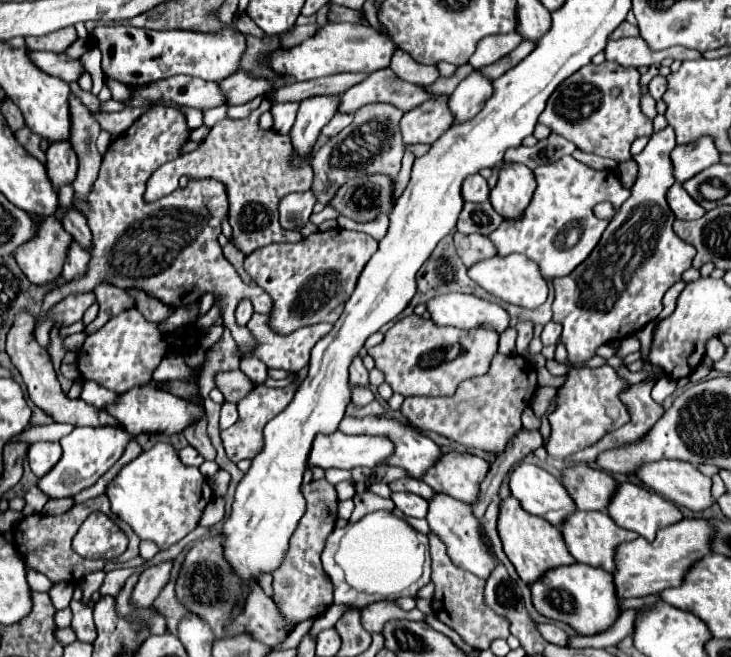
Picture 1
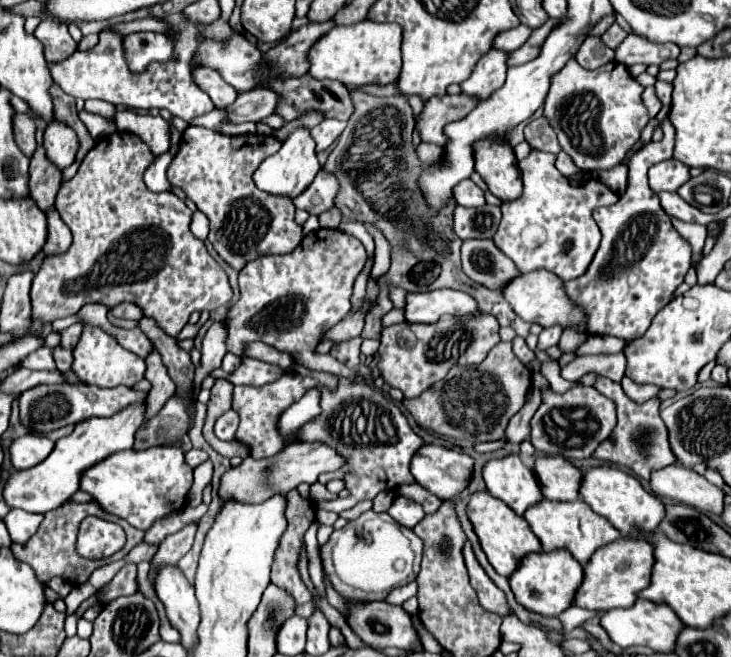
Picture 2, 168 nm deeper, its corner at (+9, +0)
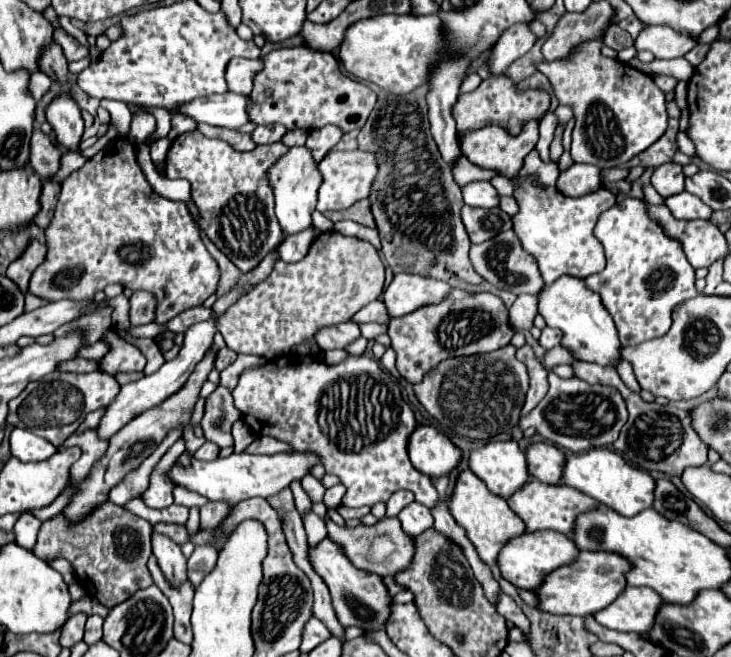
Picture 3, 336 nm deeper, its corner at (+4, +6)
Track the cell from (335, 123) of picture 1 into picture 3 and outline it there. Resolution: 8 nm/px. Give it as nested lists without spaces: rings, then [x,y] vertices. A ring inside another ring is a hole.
[[[327,125],[323,129],[315,129],[309,133],[309,139],[305,145],[311,151],[311,155],[315,157],[315,163],[319,163],[337,145],[341,135],[343,135],[341,129],[335,125]]]

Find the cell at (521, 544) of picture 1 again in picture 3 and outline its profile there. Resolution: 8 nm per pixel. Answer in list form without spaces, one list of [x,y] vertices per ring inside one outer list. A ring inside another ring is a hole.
[[[463,469],[455,481],[453,495],[449,499],[449,511],[455,517],[455,521],[467,531],[467,537],[475,545],[479,557],[493,565],[501,547],[511,539],[525,531],[525,523],[509,509],[507,501],[503,497],[497,497],[487,489],[487,485],[469,469]]]

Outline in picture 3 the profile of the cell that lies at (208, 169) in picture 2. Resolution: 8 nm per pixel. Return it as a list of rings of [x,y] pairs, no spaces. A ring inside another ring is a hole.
[[[195,129],[179,135],[167,153],[167,177],[187,179],[191,183],[191,199],[199,209],[199,229],[205,231],[215,247],[223,251],[243,273],[251,271],[283,239],[273,211],[275,197],[267,171],[287,151],[289,147],[279,141],[241,153],[229,143],[209,139]]]

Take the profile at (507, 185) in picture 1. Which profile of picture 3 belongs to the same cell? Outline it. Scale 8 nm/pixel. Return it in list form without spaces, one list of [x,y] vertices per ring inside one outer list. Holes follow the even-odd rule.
[[[535,121],[525,123],[521,135],[513,137],[509,135],[503,127],[491,125],[491,127],[483,127],[477,131],[465,131],[457,137],[461,153],[475,165],[485,167],[485,169],[495,169],[497,173],[505,175],[505,177],[517,177],[519,169],[523,167],[523,159],[525,155],[535,147],[535,143],[539,141],[539,125]]]

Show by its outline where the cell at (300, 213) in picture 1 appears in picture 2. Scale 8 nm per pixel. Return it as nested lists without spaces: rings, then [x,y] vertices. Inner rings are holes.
[[[320,171],[316,179],[310,183],[310,187],[306,187],[306,191],[294,199],[294,205],[296,209],[304,209],[308,213],[320,215],[334,205],[336,193],[338,193],[336,177]]]

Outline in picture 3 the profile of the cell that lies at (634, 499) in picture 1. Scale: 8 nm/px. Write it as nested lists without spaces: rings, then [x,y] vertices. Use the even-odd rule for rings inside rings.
[[[603,447],[589,449],[579,455],[567,455],[563,465],[563,483],[579,489],[581,493],[593,497],[595,501],[615,509],[625,517],[633,517],[653,505],[653,477],[641,469],[631,467],[625,459],[621,459],[621,455]]]

